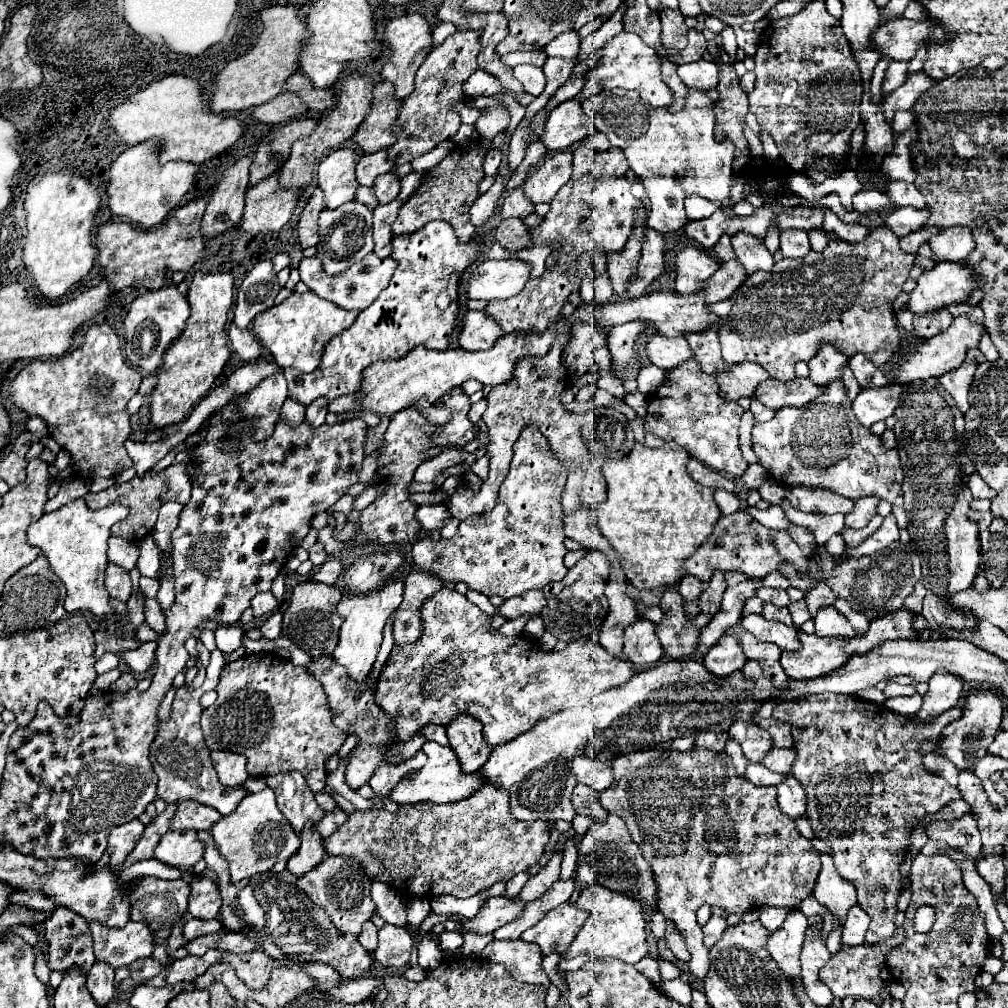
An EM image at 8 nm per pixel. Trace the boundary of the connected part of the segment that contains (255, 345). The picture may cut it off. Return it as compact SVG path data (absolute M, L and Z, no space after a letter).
M232 324L228 336L230 336L230 342L232 342L234 352L236 352L242 360L254 362L256 358L262 356L262 344L258 342L258 338L256 338L250 330L242 330L242 328L238 328L236 324Z

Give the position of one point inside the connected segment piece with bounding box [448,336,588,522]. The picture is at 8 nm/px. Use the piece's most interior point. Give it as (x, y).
(531, 399)

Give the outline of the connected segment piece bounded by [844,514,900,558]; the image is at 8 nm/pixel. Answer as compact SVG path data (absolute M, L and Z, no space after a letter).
M890 514L890 516L886 516L886 518L884 518L882 526L880 526L880 528L878 528L870 538L866 538L866 540L864 540L864 544L862 544L860 548L850 548L850 550L852 550L852 554L850 554L850 556L844 556L844 558L870 556L870 554L874 554L876 550L882 550L882 548L890 546L892 542L896 542L896 540L898 540L898 536L900 536L900 530L898 530L898 526L896 526L894 516Z

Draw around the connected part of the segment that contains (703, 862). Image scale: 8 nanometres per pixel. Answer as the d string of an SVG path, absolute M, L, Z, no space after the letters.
M690 748L686 752L680 752L680 750L636 750L636 752L630 752L630 754L624 754L624 756L618 756L612 764L612 770L614 770L614 782L608 790L604 790L600 794L600 804L606 812L610 814L616 814L620 816L628 830L630 830L630 836L632 840L642 848L642 856L646 858L646 862L652 866L654 870L654 876L656 876L656 882L658 882L658 910L676 924L676 928L680 930L680 934L684 936L686 940L686 946L692 954L690 962L688 962L688 972L698 980L702 982L706 978L706 972L710 968L710 960L708 960L708 954L710 950L706 948L703 941L702 927L696 922L696 910L702 906L702 904L712 904L712 906L718 906L722 910L728 910L728 912L746 912L746 910L754 910L754 908L760 908L760 906L782 906L782 908L788 908L788 910L794 910L798 908L798 904L812 896L812 890L814 890L814 884L816 884L816 876L818 876L818 868L820 868L820 862L818 862L818 852L812 848L810 840L806 840L796 828L794 828L794 820L790 820L786 814L780 812L778 808L778 792L774 792L776 786L754 786L750 780L746 780L744 776L736 774L736 768L732 766L732 760L726 752L710 752L708 748Z

